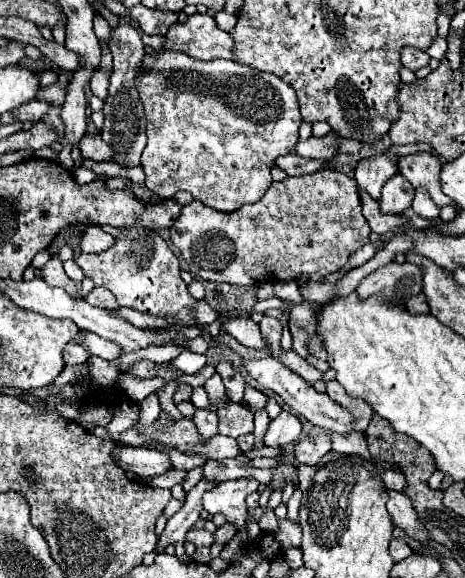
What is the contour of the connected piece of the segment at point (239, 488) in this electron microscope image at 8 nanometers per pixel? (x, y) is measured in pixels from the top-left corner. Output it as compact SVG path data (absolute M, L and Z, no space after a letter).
M242 478L242 480L232 480L232 482L222 482L214 486L212 490L204 492L202 496L202 508L208 514L224 514L230 524L236 526L240 532L246 526L246 496L252 494L258 488L258 482L252 478Z

